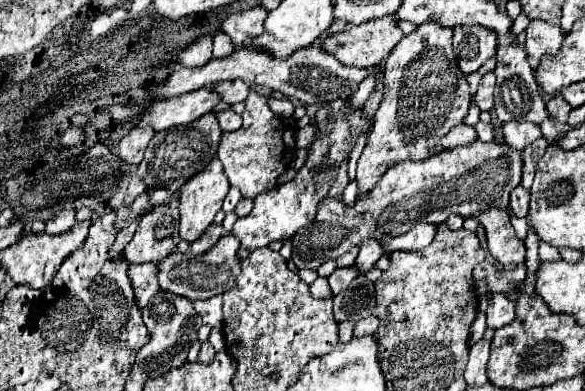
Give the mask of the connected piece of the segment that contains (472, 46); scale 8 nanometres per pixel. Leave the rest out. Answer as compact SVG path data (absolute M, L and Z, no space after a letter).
M455 26L453 28L453 52L457 52L457 64L465 74L479 70L479 66L497 52L497 34L485 26Z

